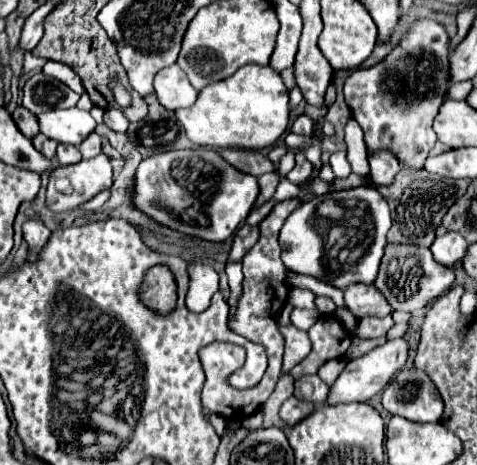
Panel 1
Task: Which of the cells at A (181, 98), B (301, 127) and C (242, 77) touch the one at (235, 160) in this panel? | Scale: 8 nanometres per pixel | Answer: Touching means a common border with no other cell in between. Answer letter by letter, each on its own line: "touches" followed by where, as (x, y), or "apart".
A: apart
B: apart
C: touches (243, 148)

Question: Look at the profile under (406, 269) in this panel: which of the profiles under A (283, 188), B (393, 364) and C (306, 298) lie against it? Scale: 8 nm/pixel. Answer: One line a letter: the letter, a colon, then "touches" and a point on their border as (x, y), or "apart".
A: apart
B: apart
C: apart

